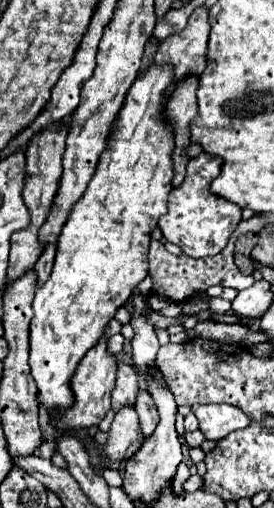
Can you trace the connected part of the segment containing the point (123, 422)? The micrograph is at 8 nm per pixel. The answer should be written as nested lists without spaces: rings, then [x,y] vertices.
[[[128,405],[128,409],[120,409],[120,413],[116,413],[114,417],[108,431],[108,441],[102,447],[102,457],[110,461],[130,459],[136,453],[136,449],[140,449],[142,441],[144,439],[138,425],[136,409],[134,405]]]

